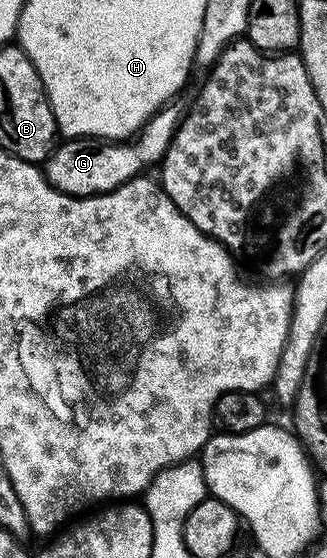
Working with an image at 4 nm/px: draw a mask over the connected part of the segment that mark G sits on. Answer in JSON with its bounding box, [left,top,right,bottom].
[42,101,182,199]

